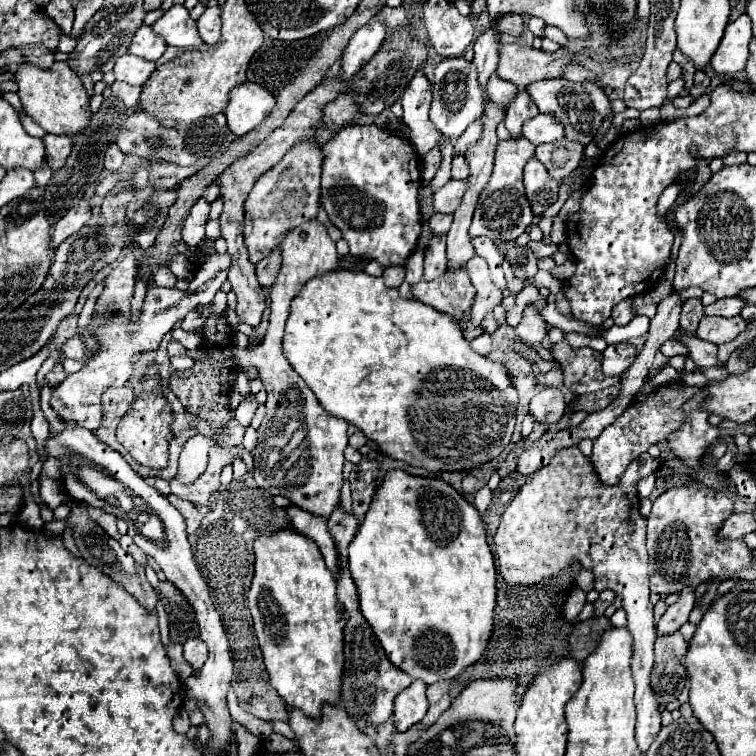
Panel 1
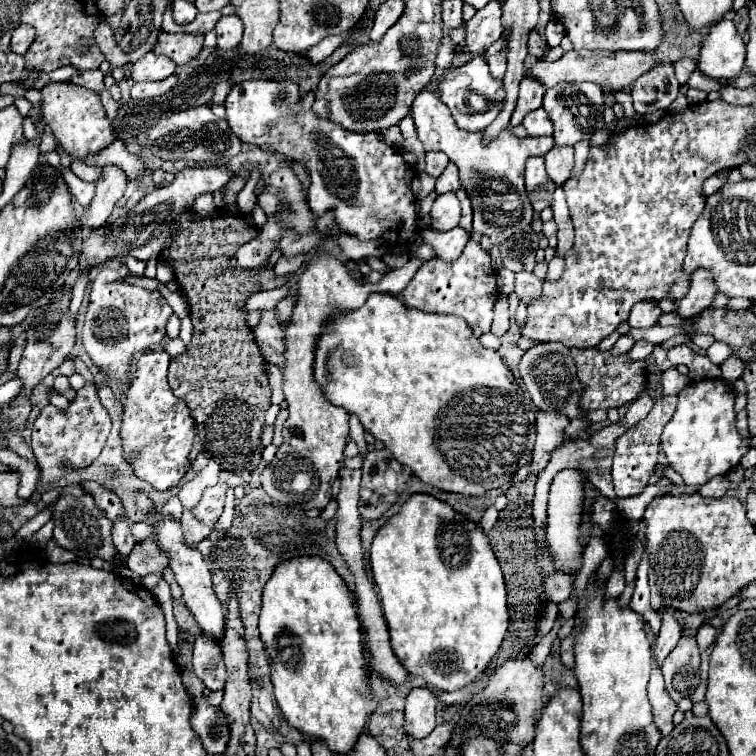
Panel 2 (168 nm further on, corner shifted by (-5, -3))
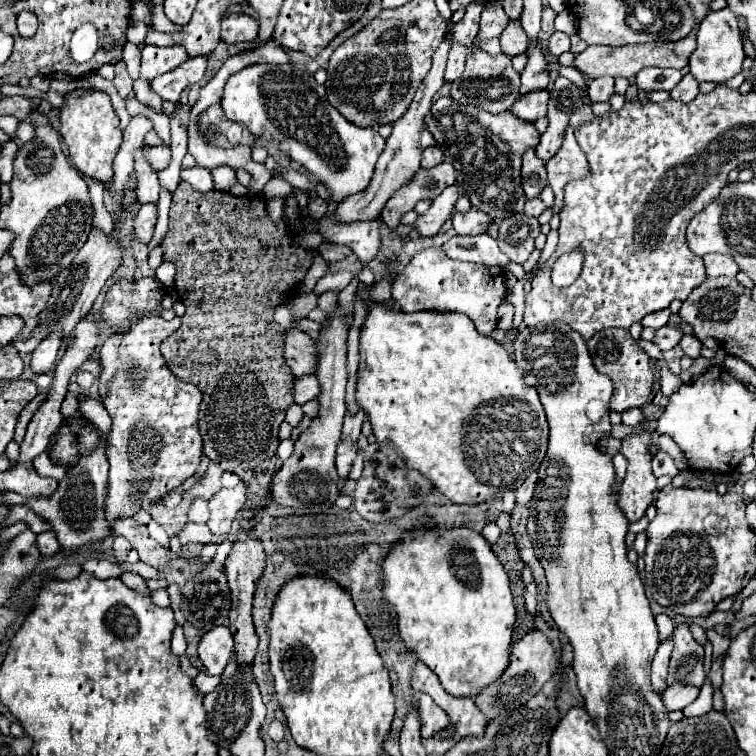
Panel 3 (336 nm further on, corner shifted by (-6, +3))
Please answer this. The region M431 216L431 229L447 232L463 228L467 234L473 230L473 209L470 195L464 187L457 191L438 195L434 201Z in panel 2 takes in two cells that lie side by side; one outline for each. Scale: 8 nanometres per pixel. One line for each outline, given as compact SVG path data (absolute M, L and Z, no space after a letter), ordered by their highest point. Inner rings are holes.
M464 187L455 191L461 205L461 218L458 227L463 228L467 234L472 234L473 230L473 209L470 195Z
M455 191L438 195L429 213L431 229L447 232L457 228L461 218L461 205Z

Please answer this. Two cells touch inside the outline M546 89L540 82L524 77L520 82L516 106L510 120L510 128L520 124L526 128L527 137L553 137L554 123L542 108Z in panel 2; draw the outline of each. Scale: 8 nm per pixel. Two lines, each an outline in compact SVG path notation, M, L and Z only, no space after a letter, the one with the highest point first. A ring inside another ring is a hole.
M524 77L523 82L520 82L516 106L510 120L510 128L522 125L522 121L528 113L540 109L545 93L546 89L541 87L540 82Z
M542 107L528 113L527 117L524 117L524 121L522 121L522 126L528 132L527 137L553 137L554 123Z

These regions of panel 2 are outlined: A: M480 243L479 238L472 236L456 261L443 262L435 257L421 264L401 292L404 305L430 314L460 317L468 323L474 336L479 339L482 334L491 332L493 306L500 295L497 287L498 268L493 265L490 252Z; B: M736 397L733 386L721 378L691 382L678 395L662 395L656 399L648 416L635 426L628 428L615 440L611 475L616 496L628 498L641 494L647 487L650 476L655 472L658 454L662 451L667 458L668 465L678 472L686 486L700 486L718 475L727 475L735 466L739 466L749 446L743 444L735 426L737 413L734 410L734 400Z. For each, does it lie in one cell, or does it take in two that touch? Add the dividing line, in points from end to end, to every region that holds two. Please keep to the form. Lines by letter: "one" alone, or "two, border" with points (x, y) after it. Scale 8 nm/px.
A: one
B: two, border (677, 395), (677, 405), (663, 427), (659, 438), (662, 450)

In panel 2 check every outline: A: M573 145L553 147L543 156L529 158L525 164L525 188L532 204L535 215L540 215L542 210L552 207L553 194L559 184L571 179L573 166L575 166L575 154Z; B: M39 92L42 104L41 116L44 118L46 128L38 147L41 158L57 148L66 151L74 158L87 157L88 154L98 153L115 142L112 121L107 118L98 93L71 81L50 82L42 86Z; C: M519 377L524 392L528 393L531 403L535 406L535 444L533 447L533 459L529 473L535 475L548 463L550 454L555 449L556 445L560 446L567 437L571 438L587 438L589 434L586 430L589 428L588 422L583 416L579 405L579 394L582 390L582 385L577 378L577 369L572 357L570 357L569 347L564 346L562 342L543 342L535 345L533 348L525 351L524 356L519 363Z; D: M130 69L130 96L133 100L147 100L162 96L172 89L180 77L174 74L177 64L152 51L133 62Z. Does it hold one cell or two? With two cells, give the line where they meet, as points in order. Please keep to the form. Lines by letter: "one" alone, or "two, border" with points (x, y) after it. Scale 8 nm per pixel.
A: two, border (545, 157), (545, 171), (557, 184)
B: two, border (44, 119), (57, 141), (58, 147)
C: two, border (536, 408), (563, 413), (569, 419), (569, 423), (564, 430), (567, 436)
D: two, border (173, 73), (159, 80), (144, 80), (132, 83)

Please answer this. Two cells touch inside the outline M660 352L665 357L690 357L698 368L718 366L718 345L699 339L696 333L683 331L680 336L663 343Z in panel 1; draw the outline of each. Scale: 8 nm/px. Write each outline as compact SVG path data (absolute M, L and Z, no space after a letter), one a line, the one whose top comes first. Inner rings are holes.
M683 331L677 338L687 347L690 358L698 368L706 369L720 364L718 360L718 345L699 339L696 333L689 331Z
M673 338L667 340L667 342L663 343L660 348L660 352L665 357L675 357L676 355L681 355L683 357L690 357L688 354L688 349L684 346L684 343L678 341L678 338Z

